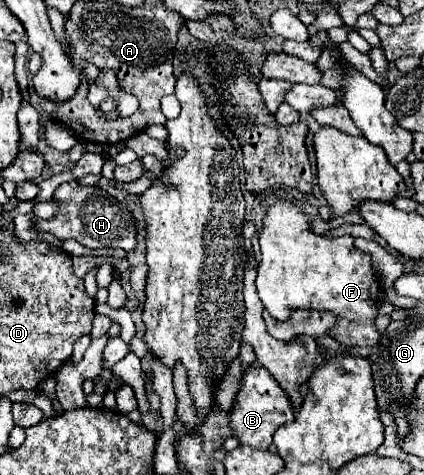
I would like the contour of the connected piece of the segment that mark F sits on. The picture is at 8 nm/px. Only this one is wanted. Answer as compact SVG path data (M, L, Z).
M277 201L267 209L267 217L263 221L263 229L259 233L261 243L261 263L257 269L257 293L265 305L265 309L277 319L287 321L289 311L293 309L315 309L329 311L337 317L337 325L329 331L329 335L347 347L373 347L379 341L379 333L375 327L375 319L379 313L379 283L373 273L371 255L359 251L353 245L353 237L335 237L327 239L317 233L311 233L307 215L291 201Z

